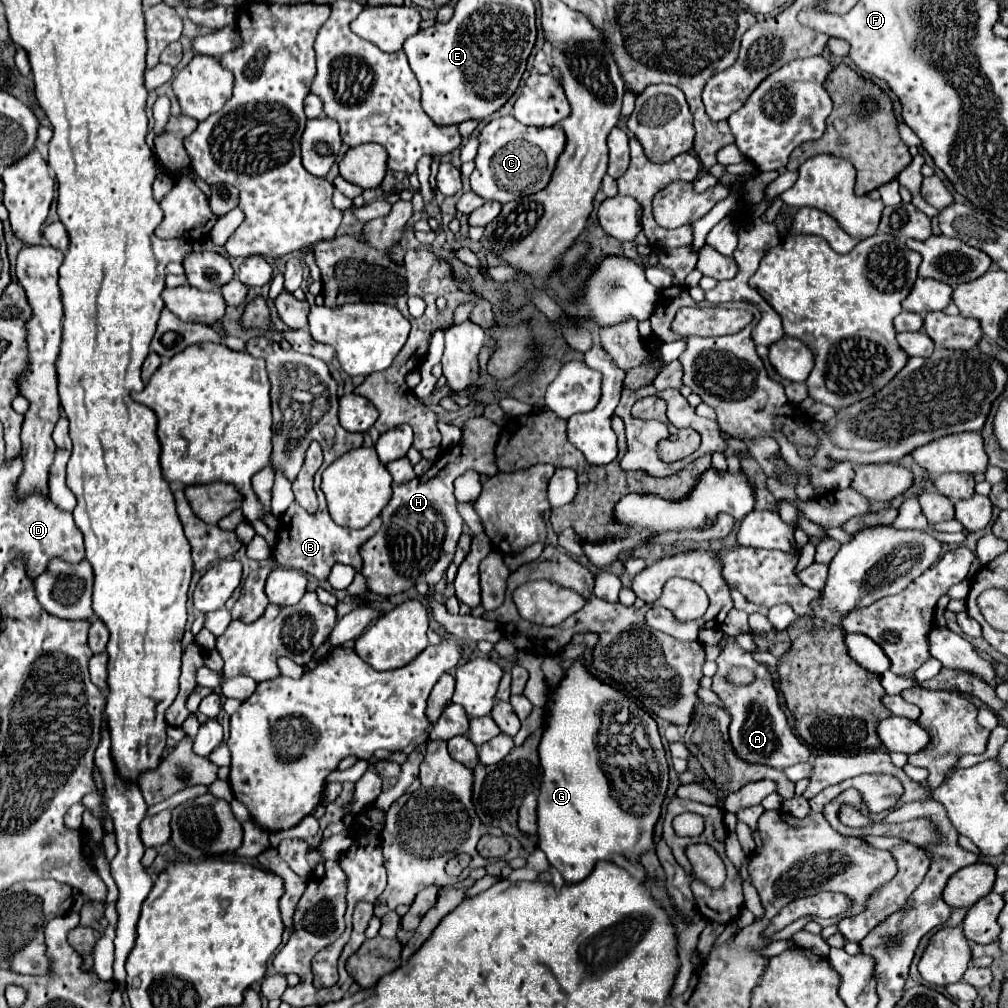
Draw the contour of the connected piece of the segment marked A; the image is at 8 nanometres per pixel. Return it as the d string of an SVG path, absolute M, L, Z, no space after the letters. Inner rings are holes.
M726 636L726 646L724 646L722 654L718 656L716 664L718 664L718 670L712 678L712 690L726 704L726 708L732 716L728 732L730 732L730 744L732 744L736 756L742 758L744 762L750 762L750 764L764 764L764 766L772 766L772 768L780 768L780 770L784 770L792 764L806 762L810 758L810 750L804 742L800 742L792 734L788 720L780 708L780 700L778 700L778 692L774 688L774 682L770 686L772 676L766 670L766 666L756 662L752 658L752 654L742 650L734 636ZM732 666L752 668L758 674L758 680L750 686L728 686L724 676Z

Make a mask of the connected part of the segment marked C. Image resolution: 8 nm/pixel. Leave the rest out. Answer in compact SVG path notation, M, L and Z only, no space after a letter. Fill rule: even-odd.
M514 116L494 118L490 124L482 128L478 140L480 148L474 158L476 168L470 176L472 190L484 200L498 200L498 202L510 202L520 196L542 190L548 184L556 160L566 144L566 136L560 126L550 126L550 128L524 126L516 122Z

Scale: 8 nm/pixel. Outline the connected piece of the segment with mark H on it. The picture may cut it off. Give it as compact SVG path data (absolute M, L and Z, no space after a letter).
M476 416L466 420L460 428L460 442L442 452L428 472L406 484L392 484L394 494L380 514L380 530L360 546L360 556L364 562L362 574L372 594L392 596L412 588L418 582L438 584L450 566L464 524L456 508L458 502L454 498L454 480L468 470L474 470L486 478L498 472L494 464L494 448L500 438L498 426L484 416Z

